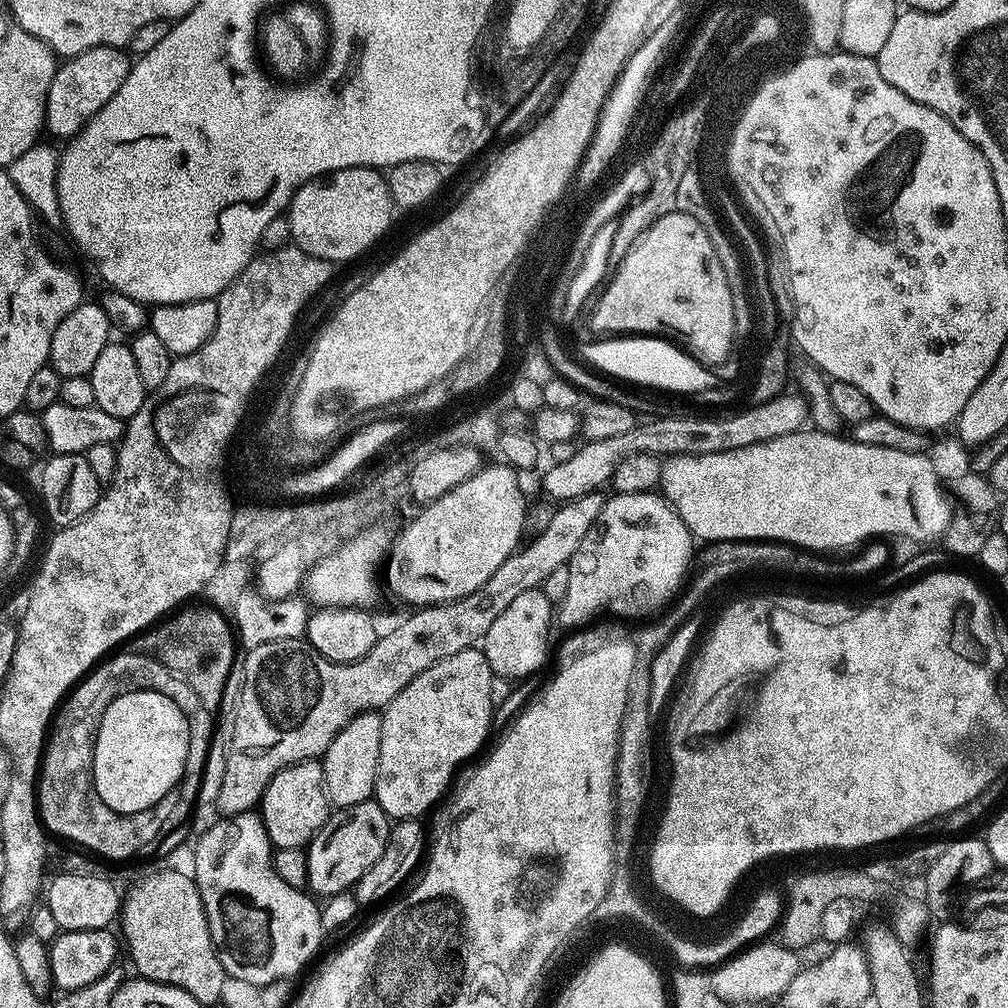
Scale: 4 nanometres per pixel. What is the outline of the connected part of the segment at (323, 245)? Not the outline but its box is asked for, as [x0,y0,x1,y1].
[286,168,394,262]

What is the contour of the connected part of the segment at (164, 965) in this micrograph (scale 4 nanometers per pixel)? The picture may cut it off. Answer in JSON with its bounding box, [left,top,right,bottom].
[122,872,226,1006]

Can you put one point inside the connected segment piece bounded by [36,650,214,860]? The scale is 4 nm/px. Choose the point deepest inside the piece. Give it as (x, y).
(69, 805)

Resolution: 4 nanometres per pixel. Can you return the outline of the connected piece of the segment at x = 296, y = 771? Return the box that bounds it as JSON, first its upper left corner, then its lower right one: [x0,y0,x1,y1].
[258,759,330,849]

